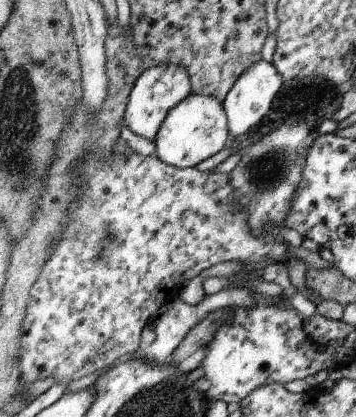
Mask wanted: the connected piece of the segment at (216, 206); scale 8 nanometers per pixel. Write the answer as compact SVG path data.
M113 150L105 154L103 151L87 151L74 164L71 177L78 183L78 192L74 199L74 207L70 210L68 224L64 227L63 233L54 245L48 260L43 264L41 273L30 291L30 298L26 309L25 319L22 321L20 337L20 360L19 382L21 385L35 383L38 380L52 378L56 384L70 383L78 379L89 376L89 374L109 369L121 360L129 358L139 348L141 348L141 335L146 325L150 325L157 319L159 308L173 302L182 292L182 288L191 279L197 277L212 266L227 261L241 261L243 263L281 263L286 262L290 253L295 253L298 259L313 266L316 270L323 270L333 266L328 261L321 258L319 252L310 252L309 249L300 246L293 248L291 244L286 245L281 241L264 241L260 237L255 237L250 227L248 212L244 211L236 201L236 190L232 186L232 180L227 173L212 173L211 171L201 171L196 167L179 169L168 166L156 156L144 156L136 152L129 153L126 157L115 158Z

